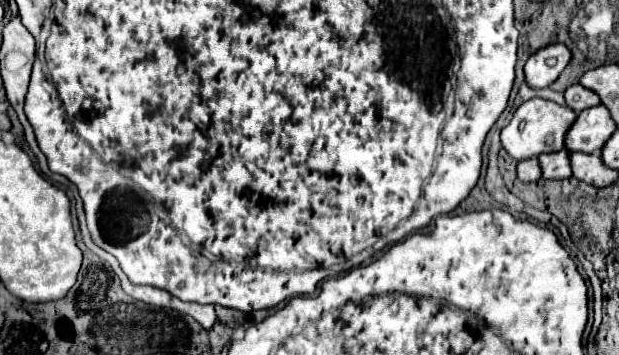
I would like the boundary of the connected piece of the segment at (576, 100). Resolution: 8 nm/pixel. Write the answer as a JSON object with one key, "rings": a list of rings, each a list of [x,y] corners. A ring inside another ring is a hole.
{"rings":[[[572,85],[572,87],[568,87],[566,93],[564,93],[564,97],[566,97],[568,107],[576,109],[578,113],[582,113],[584,109],[600,105],[600,97],[594,91],[588,91],[584,85]]]}

